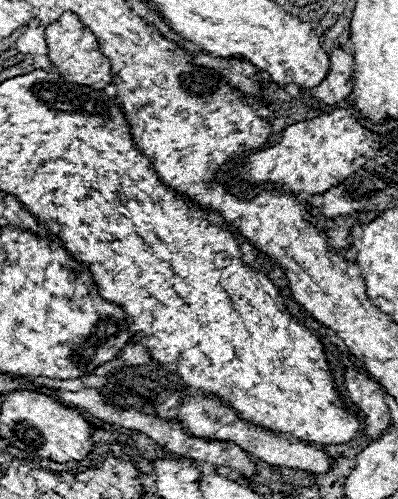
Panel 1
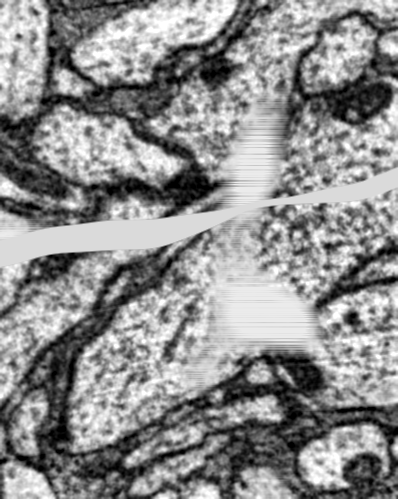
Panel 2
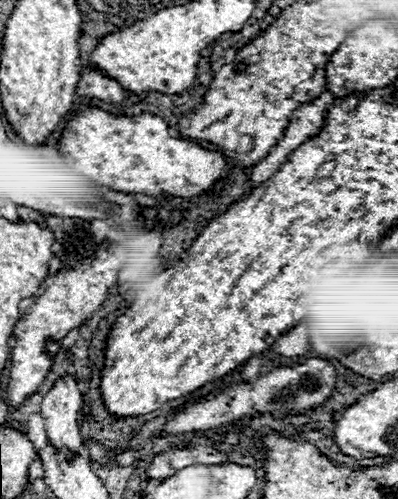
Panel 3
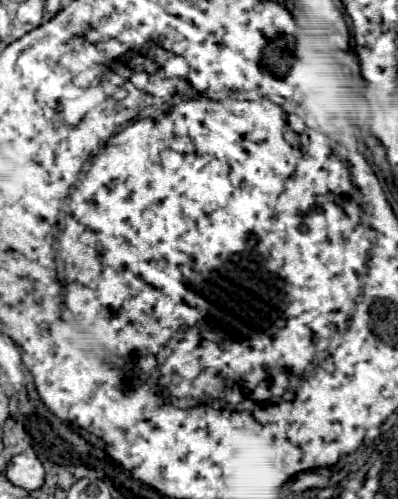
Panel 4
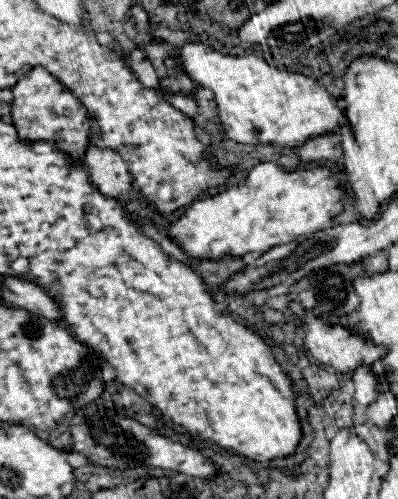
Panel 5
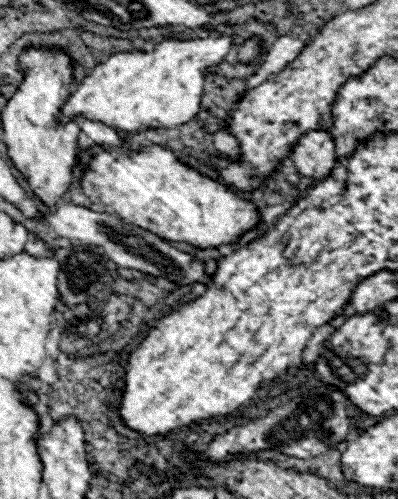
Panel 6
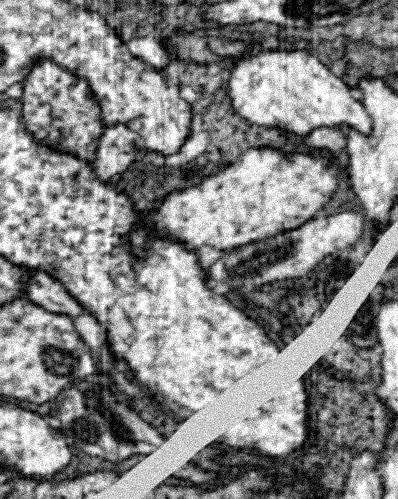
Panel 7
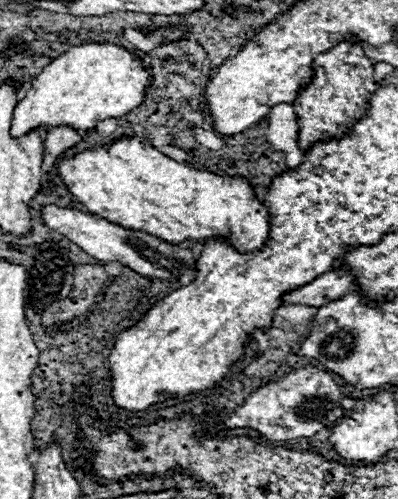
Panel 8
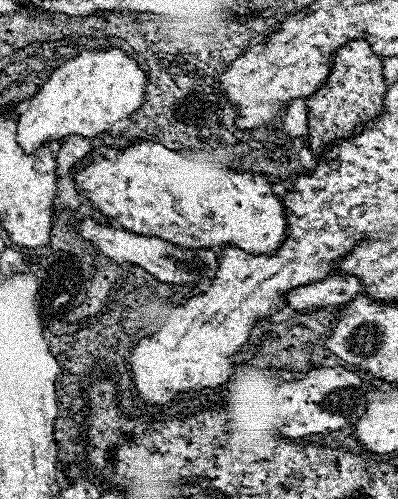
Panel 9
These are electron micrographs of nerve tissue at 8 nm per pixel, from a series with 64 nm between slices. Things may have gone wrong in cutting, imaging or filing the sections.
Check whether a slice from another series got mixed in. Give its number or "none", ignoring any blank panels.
4

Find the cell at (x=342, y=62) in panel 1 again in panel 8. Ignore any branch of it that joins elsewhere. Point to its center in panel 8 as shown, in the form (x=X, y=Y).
(x=10, y=173)

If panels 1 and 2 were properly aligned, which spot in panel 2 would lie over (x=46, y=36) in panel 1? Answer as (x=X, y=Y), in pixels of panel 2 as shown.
(x=377, y=33)

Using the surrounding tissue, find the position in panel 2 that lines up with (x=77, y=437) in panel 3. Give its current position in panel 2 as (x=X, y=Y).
(x=44, y=462)

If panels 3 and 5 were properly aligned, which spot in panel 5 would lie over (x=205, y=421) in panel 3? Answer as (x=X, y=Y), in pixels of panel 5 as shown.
(x=203, y=471)

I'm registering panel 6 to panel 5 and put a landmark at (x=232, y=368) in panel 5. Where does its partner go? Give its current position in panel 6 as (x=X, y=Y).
(x=182, y=348)

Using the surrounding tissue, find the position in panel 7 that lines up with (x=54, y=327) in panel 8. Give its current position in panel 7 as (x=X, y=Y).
(x=354, y=370)

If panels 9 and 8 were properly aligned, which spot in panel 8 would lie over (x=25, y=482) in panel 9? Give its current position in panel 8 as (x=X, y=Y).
(x=5, y=478)

